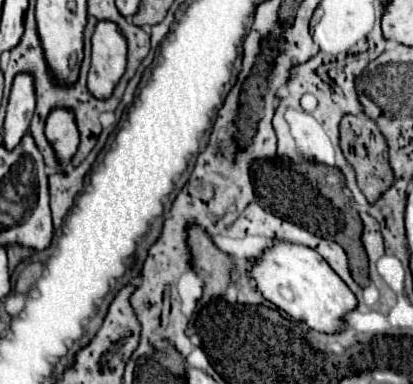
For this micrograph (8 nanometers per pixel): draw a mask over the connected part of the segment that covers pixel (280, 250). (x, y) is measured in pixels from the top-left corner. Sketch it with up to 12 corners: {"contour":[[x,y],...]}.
{"contour":[[277,241],[251,267],[267,301],[319,333],[357,307],[317,251]]}

